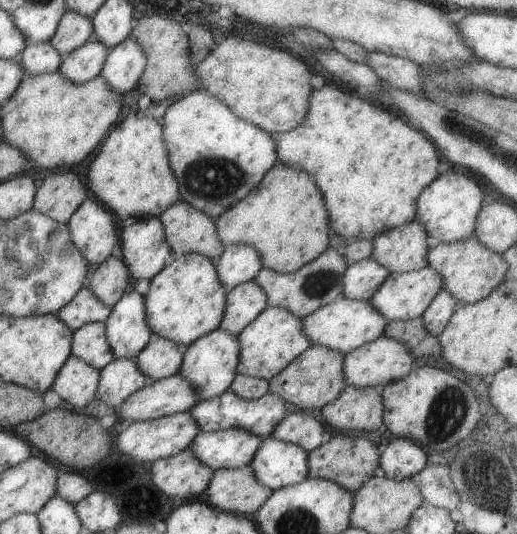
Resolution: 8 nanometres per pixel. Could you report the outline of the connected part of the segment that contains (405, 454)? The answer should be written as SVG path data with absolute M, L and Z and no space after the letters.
M408 438L394 439L379 455L384 476L394 481L412 478L426 465L424 451Z

